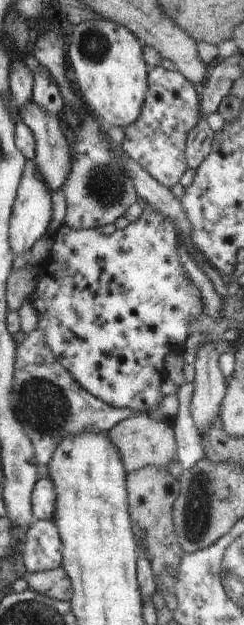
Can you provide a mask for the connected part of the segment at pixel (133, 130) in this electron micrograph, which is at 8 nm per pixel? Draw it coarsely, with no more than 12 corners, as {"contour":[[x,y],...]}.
{"contour":[[149,67],[121,147],[165,187],[188,169],[201,117],[182,73]]}

